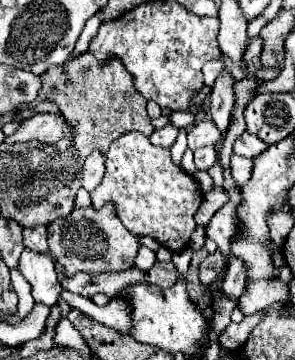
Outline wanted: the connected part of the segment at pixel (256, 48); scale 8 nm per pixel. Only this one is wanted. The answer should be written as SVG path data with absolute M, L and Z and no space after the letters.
M258 35L258 37L256 37L256 43L250 43L248 49L246 49L246 55L244 55L246 65L248 65L248 67L254 67L254 59L258 59L260 53L262 53L262 37Z

